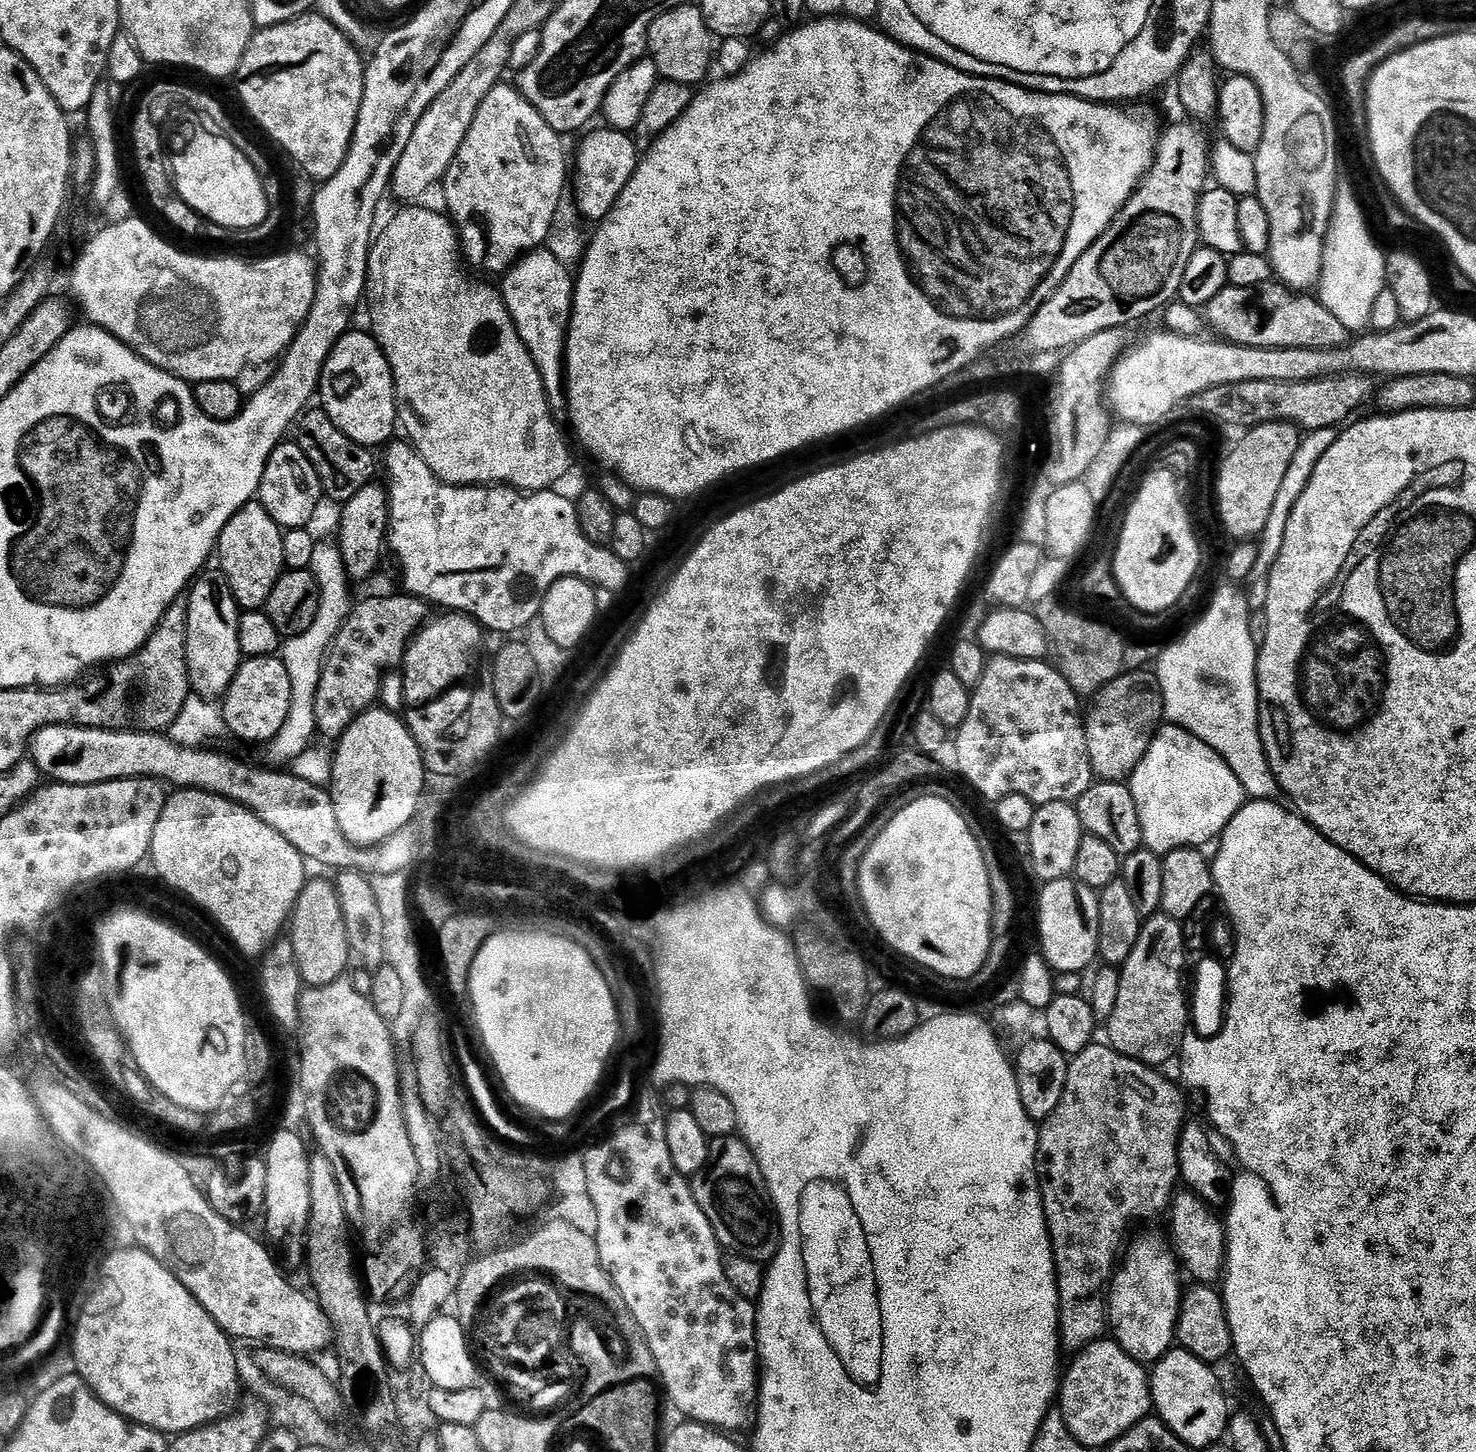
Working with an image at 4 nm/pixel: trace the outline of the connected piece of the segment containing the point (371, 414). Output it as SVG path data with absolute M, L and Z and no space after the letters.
M349 330L344 337L336 343L332 351L332 357L324 363L324 373L320 375L318 385L318 400L321 400L323 411L335 422L338 430L346 434L354 442L364 445L365 448L373 450L378 446L387 445L393 439L392 436L398 432L398 413L396 411L396 383L392 377L392 367L380 349L376 337L367 331L355 332Z

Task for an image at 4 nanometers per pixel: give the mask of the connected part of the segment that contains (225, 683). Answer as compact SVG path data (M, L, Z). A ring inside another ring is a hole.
M205 571L195 577L189 598L189 622L186 636L191 691L197 697L216 702L220 695L233 687L242 663L241 609L232 595L232 587L224 579L223 571Z

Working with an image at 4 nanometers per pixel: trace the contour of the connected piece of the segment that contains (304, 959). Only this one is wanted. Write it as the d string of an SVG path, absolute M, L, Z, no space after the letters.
M309 881L303 888L290 920L290 943L295 952L296 963L307 987L321 988L330 982L341 979L344 970L350 963L352 955L345 926L345 918L341 910L341 902L337 898L335 885L329 881Z

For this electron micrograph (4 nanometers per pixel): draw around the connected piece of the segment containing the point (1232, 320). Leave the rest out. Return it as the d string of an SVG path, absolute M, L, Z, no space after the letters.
M1280 282L1254 285L1253 288L1229 286L1206 306L1208 320L1229 344L1254 348L1343 348L1350 333L1338 318L1320 304L1315 295L1301 294Z

